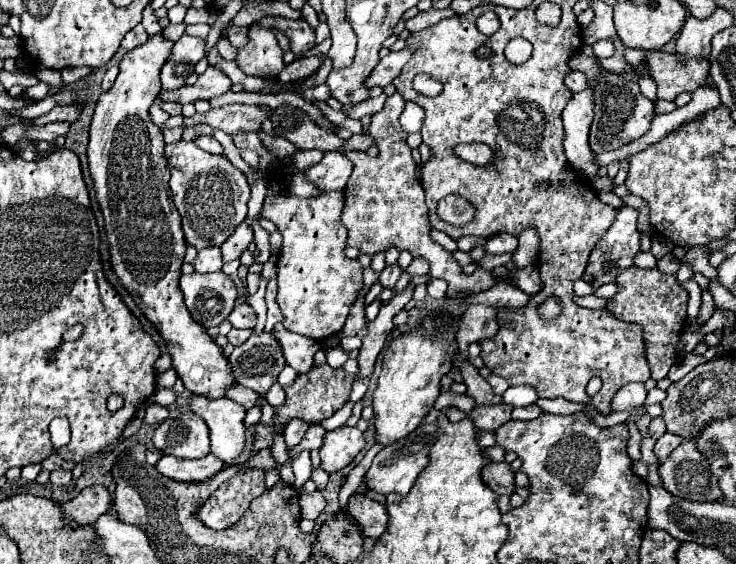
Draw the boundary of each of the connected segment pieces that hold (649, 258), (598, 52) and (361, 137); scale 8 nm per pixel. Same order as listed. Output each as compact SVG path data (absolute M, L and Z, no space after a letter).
M641 251L635 256L634 264L641 268L654 268L656 267L657 259L651 254L650 251Z
M597 40L595 44L591 44L591 50L597 58L609 58L609 56L613 56L615 46L611 40Z
M353 134L351 138L347 138L347 140L343 142L343 146L341 146L339 152L343 152L343 154L347 154L349 150L363 150L363 152L365 152L371 144L373 144L373 142L371 142L369 136L365 136L365 134Z

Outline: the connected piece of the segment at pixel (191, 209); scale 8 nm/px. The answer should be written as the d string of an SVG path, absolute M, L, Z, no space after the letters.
M179 140L165 146L165 156L171 170L173 202L183 218L183 232L187 244L203 250L207 246L221 246L247 216L249 182L247 176L235 168L225 156L209 154L195 146L195 142Z

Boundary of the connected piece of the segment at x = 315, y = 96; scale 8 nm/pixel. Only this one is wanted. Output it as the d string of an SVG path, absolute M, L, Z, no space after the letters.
M321 84L321 86L313 88L313 90L307 90L307 92L303 92L301 96L303 96L305 100L309 100L309 102L315 102L315 100L329 100L329 98L331 98L331 94L329 94L329 90L327 90L327 84Z

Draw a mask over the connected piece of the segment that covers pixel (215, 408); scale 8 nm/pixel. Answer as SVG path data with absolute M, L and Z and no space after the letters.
M193 396L191 410L209 424L211 454L225 464L233 464L245 452L245 408L229 398L209 400L205 396Z

